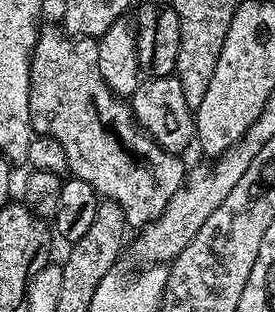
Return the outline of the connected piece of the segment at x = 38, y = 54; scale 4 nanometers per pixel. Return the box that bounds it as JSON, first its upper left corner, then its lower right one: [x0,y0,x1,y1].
[29,27,187,230]

